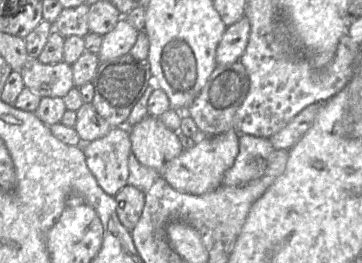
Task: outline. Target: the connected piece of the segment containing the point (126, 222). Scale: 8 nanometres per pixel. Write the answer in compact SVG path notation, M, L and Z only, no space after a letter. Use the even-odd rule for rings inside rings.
M127 184L114 198L118 219L125 229L131 232L141 217L145 204L145 193Z

